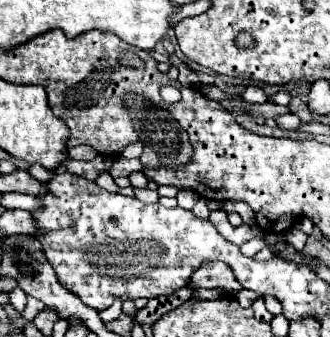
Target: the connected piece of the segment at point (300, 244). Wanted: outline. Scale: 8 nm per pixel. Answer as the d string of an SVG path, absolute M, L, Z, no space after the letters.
M292 226L292 228L284 234L284 238L286 238L286 242L288 242L290 246L294 246L294 248L300 252L300 250L306 246L306 238L308 238L308 236L306 236L302 230L298 230L296 226Z

